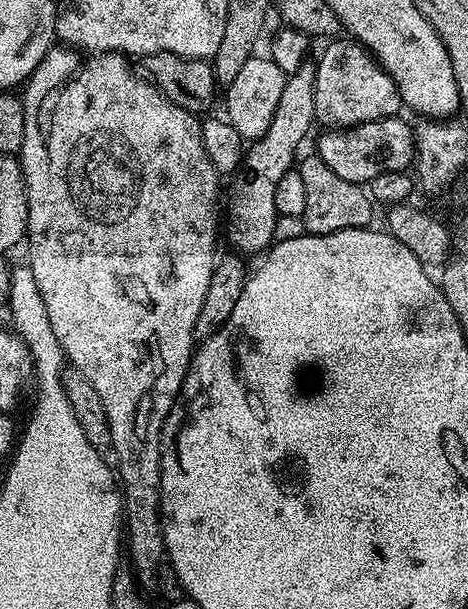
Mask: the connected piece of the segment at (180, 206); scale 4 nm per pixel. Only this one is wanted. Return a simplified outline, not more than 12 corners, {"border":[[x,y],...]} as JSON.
{"border":[[120,53],[21,92],[25,264],[140,585],[217,263],[196,113]]}

